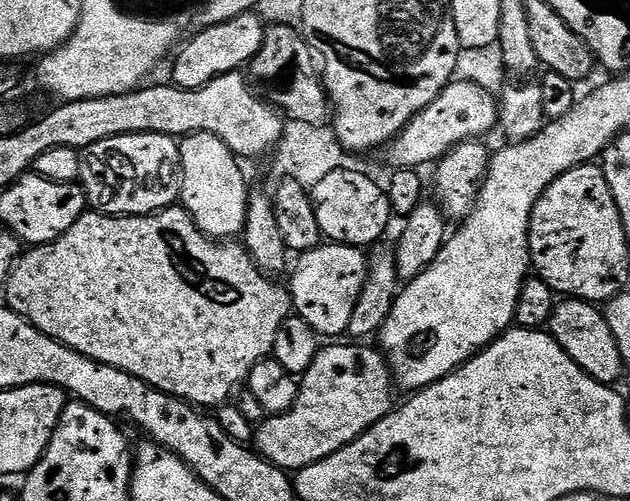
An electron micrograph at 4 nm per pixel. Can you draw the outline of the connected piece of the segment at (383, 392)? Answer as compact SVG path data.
M331 342L328 346L320 347L319 352L313 358L313 362L309 366L309 370L303 373L301 383L299 386L299 393L293 402L293 406L288 412L281 412L278 414L268 415L267 419L262 424L254 429L253 448L259 456L267 460L276 467L284 470L298 470L309 466L313 462L321 462L321 458L325 458L329 454L333 454L337 450L344 448L349 442L353 442L365 430L369 430L377 422L381 422L381 418L385 418L393 410L393 403L391 404L391 384L393 388L393 369L387 362L387 357L378 347L375 348L358 348L358 343L347 342L351 344L339 344L343 342Z

